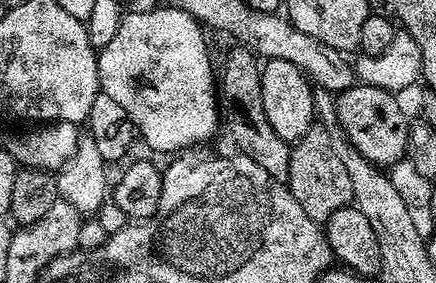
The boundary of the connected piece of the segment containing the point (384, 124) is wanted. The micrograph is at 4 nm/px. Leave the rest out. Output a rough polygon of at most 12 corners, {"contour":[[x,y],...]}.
{"contour":[[393,93],[336,96],[343,139],[377,166],[405,159],[410,119]]}

